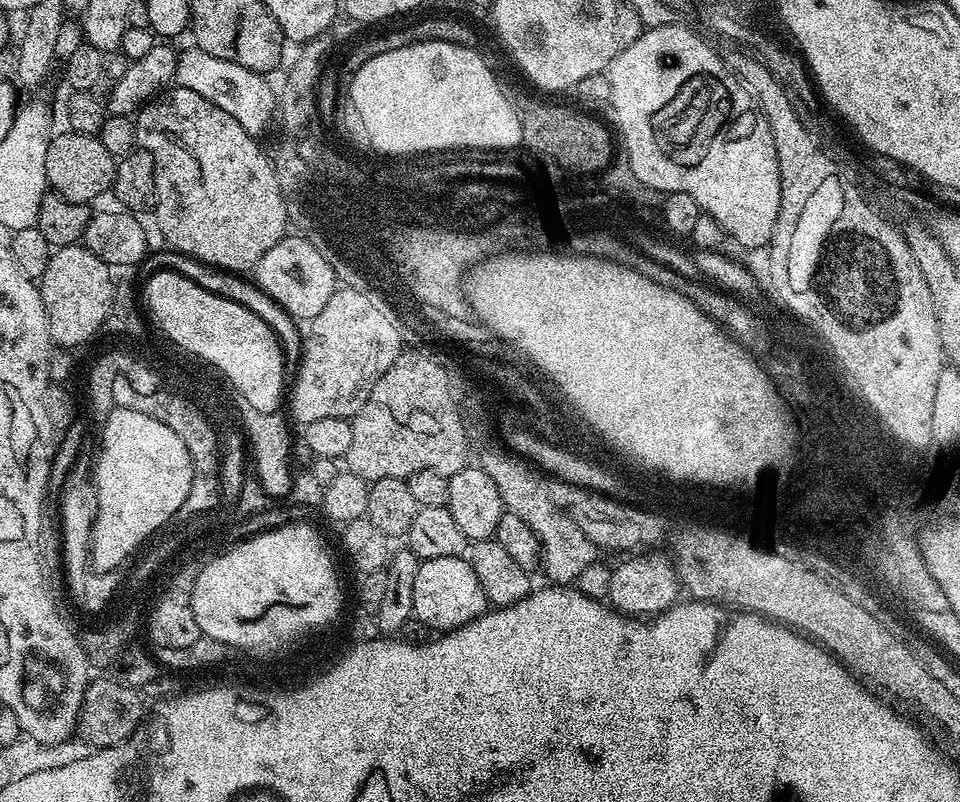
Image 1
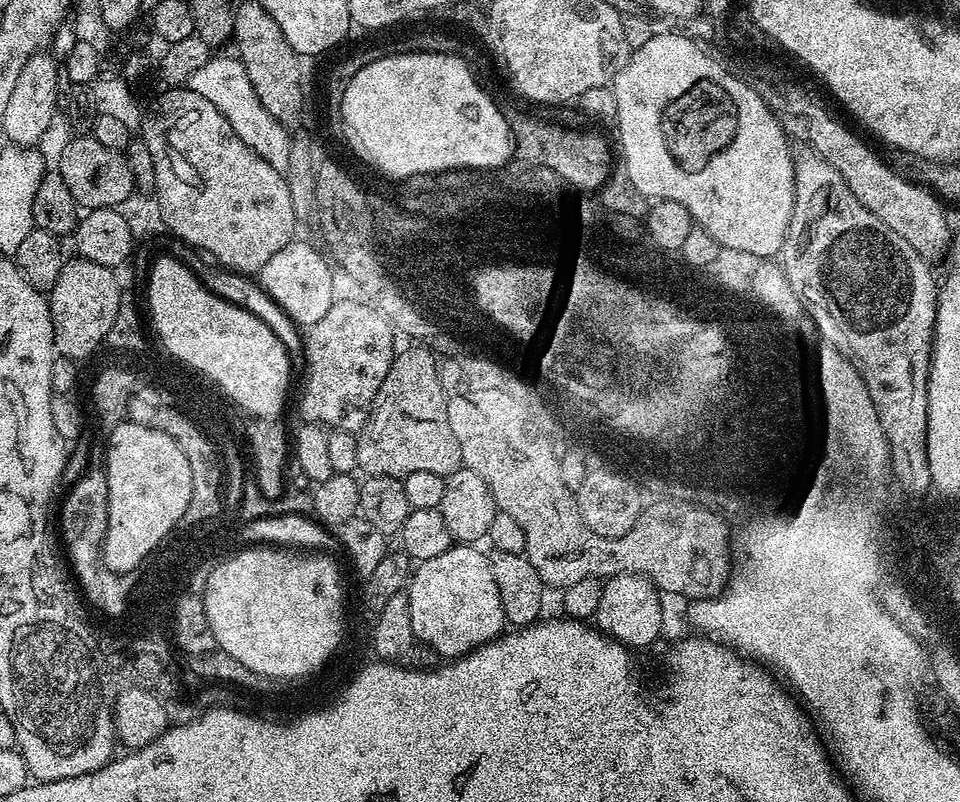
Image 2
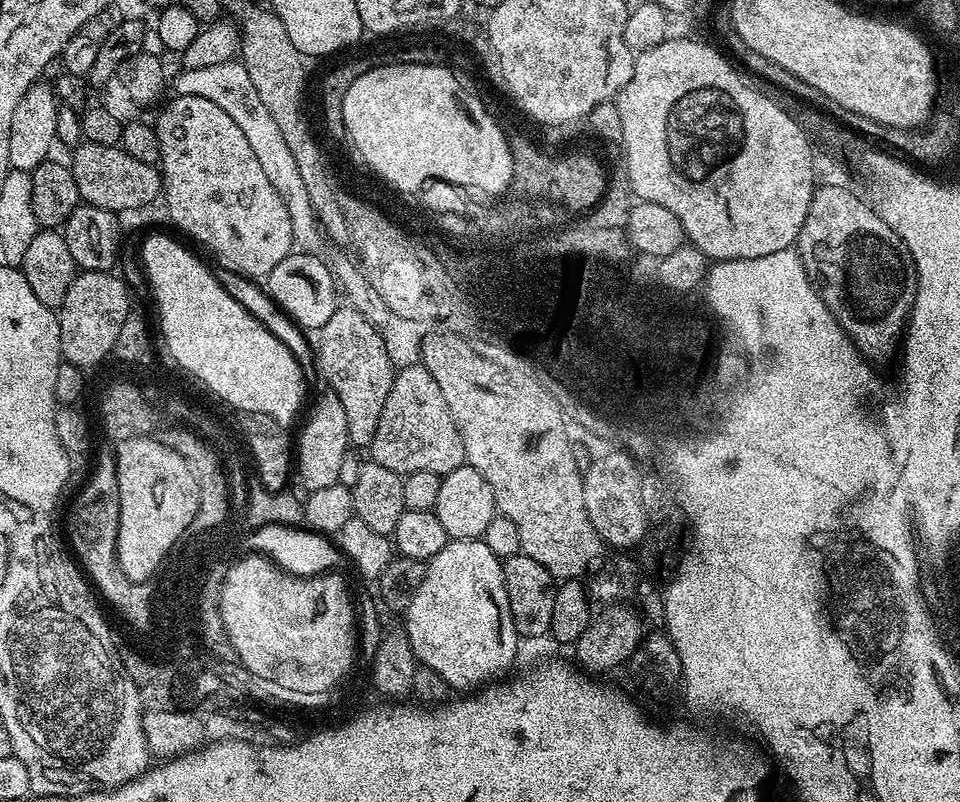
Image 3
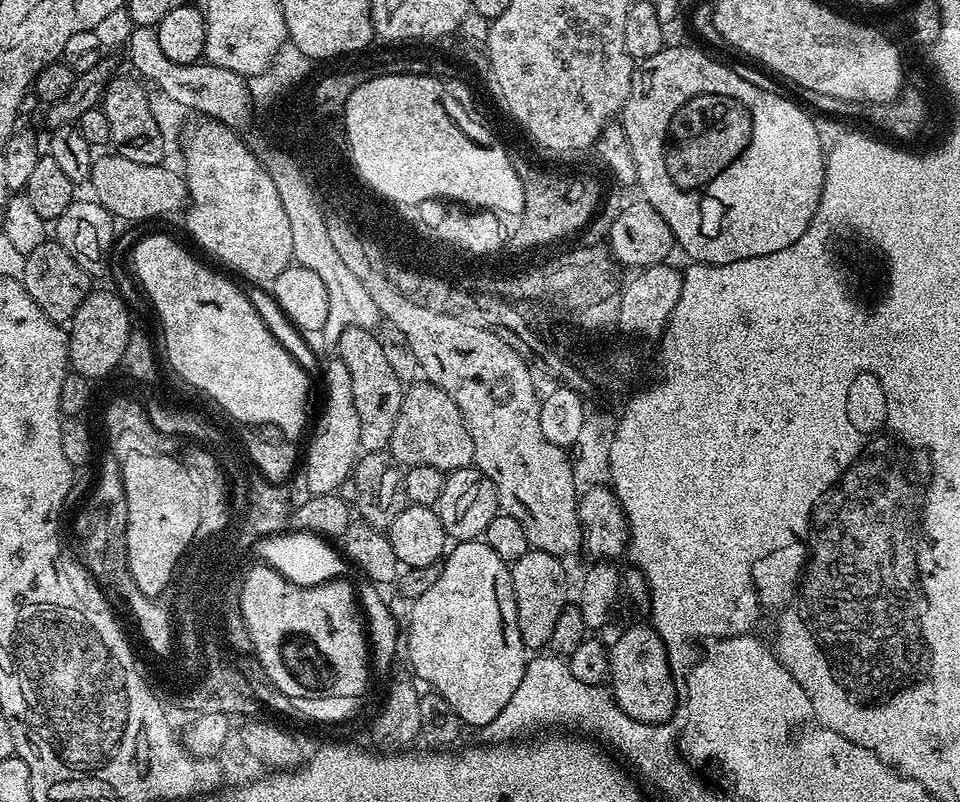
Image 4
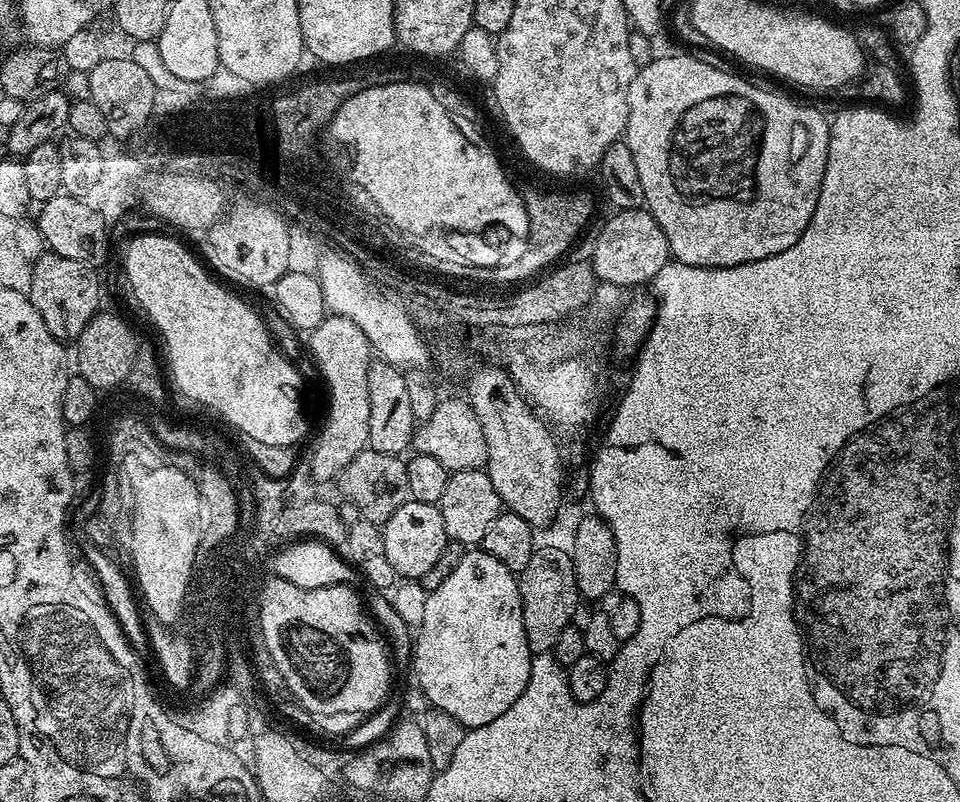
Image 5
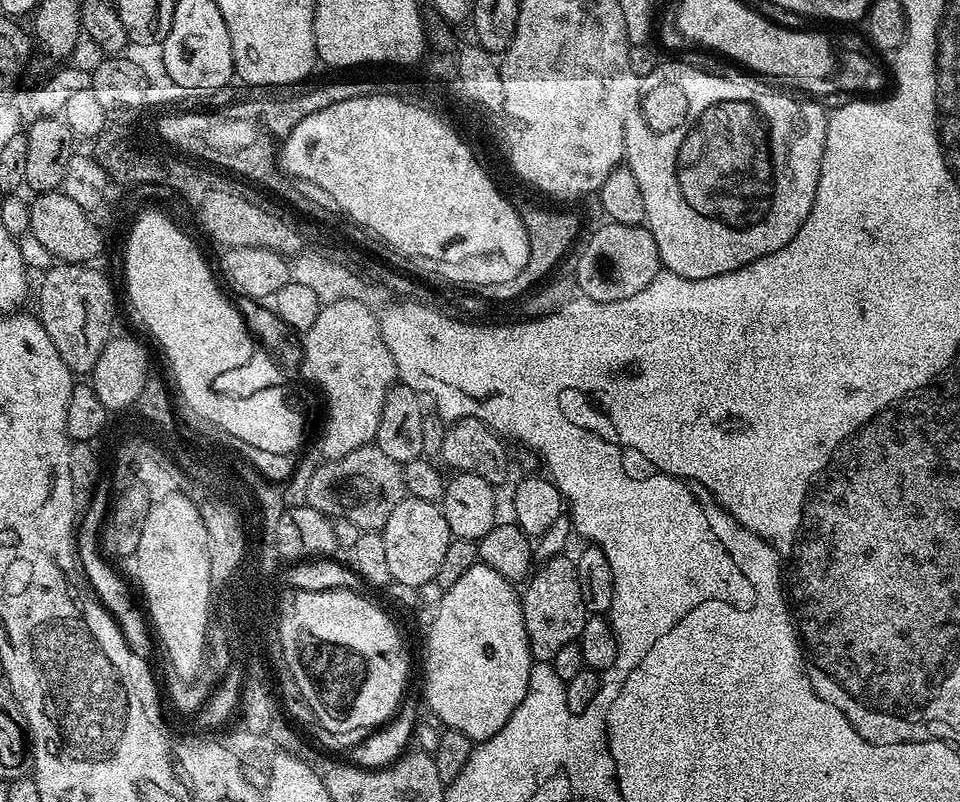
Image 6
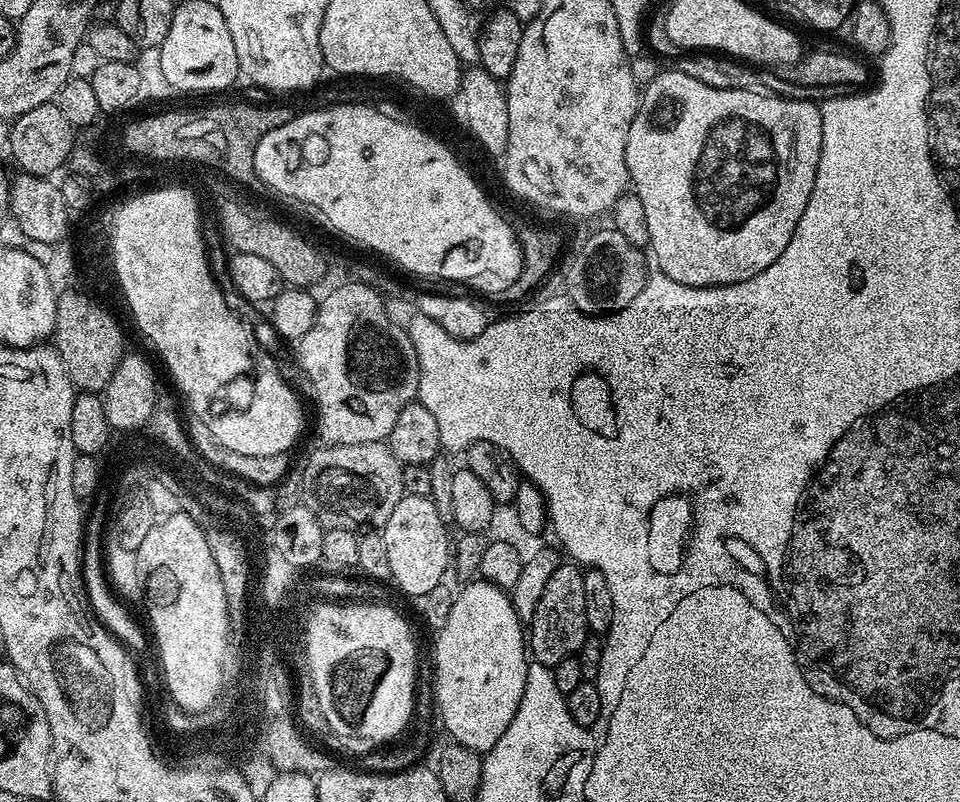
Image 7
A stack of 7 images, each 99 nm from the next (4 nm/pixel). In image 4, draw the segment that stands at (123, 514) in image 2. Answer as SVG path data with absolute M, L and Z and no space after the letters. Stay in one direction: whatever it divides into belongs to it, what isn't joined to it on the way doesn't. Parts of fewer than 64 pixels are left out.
M175 455L128 460L126 508L131 511L131 521L126 550L128 569L136 584L146 590L159 590L173 583L182 553L197 539L199 506L198 486Z

